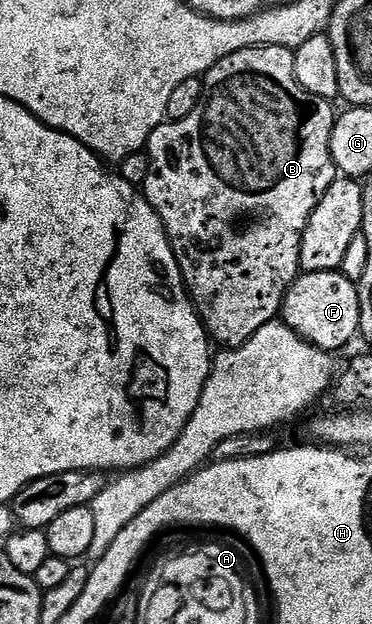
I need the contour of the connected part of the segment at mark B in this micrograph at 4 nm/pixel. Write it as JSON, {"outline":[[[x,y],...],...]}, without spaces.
{"outline":[[[265,44],[263,48],[247,48],[246,50],[238,50],[234,54],[230,54],[226,58],[222,58],[217,62],[212,69],[203,77],[204,81],[204,97],[198,106],[198,110],[194,110],[194,114],[190,114],[190,118],[182,118],[181,120],[174,120],[158,125],[150,134],[148,139],[148,161],[150,162],[150,174],[146,178],[146,182],[142,186],[144,196],[150,202],[150,206],[158,214],[158,218],[164,223],[164,229],[168,235],[168,241],[172,243],[172,249],[176,255],[176,261],[180,267],[180,273],[184,276],[184,283],[188,286],[188,294],[192,297],[193,304],[196,305],[196,313],[200,315],[200,320],[204,324],[204,329],[208,331],[209,337],[213,341],[220,343],[221,349],[227,350],[230,348],[241,348],[246,342],[250,342],[250,338],[254,338],[254,334],[258,334],[258,330],[262,330],[262,326],[273,323],[281,315],[284,307],[284,295],[288,293],[288,287],[296,281],[296,277],[301,275],[302,269],[300,266],[300,243],[302,242],[302,234],[306,230],[306,222],[310,222],[310,214],[314,210],[314,206],[318,206],[318,202],[322,198],[322,194],[326,194],[326,190],[330,190],[330,186],[338,179],[336,171],[336,164],[332,160],[332,151],[330,150],[330,138],[332,131],[336,125],[336,118],[338,115],[337,109],[334,107],[333,101],[323,100],[318,98],[318,94],[310,94],[302,86],[302,82],[298,82],[298,74],[294,74],[294,58],[295,51],[290,48],[283,48],[282,46],[274,46],[273,44]]]}

